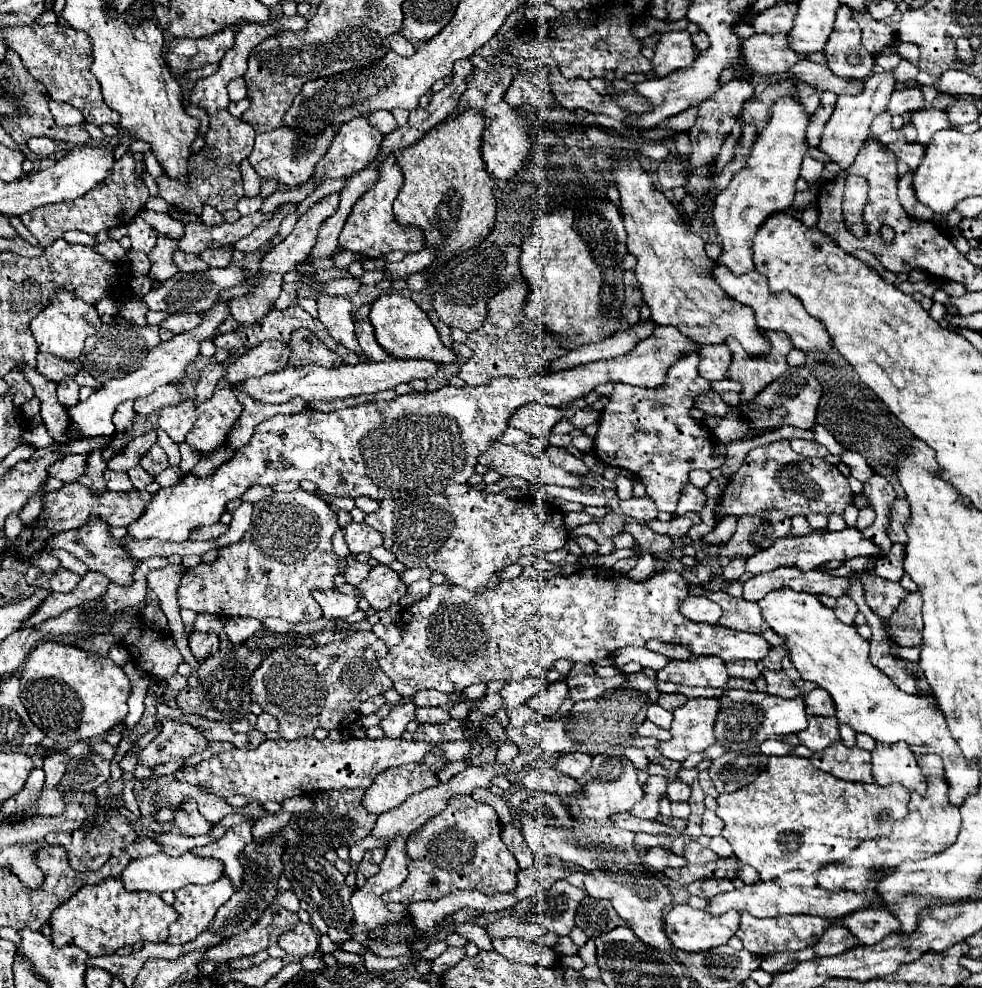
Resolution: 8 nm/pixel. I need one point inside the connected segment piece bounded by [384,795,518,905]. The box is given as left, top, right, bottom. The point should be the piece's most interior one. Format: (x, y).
(459, 849)

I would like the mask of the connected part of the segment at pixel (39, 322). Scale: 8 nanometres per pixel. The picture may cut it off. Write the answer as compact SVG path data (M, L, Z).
M56 289L48 307L30 321L30 331L38 341L38 351L52 353L62 359L80 357L86 337L96 333L98 329L100 329L100 315L96 313L96 307L84 303L82 299L78 299L74 293L68 293L66 289Z

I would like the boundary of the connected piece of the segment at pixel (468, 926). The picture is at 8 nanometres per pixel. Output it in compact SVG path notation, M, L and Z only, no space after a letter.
M455 923L450 924L448 927L450 931L454 931L454 933L460 933L460 935L464 935L468 941L472 941L480 951L490 951L492 949L492 939L488 937L488 933L482 929L482 927L477 926L472 923Z

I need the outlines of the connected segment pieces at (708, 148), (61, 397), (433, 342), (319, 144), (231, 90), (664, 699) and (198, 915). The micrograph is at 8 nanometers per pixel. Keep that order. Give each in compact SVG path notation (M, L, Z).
M728 81L720 87L720 91L716 91L716 95L712 95L712 99L706 99L700 103L698 107L698 119L694 123L694 127L690 129L690 141L692 141L692 155L690 155L690 171L694 171L700 165L710 165L716 157L718 151L724 143L724 139L728 137L736 117L740 115L740 109L744 105L744 101L748 101L754 95L754 85L748 81Z
M68 377L68 379L62 379L58 383L58 389L56 389L56 395L58 395L58 401L64 405L64 407L72 407L79 402L80 385Z
M384 293L372 303L370 311L370 323L374 327L374 337L378 339L380 347L390 353L396 359L426 359L434 363L454 363L456 355L452 349L448 349L440 337L434 325L430 323L428 315L408 297L398 293Z
M284 125L276 131L270 131L270 133L258 133L254 149L252 149L248 161L252 163L252 167L256 169L258 175L276 177L284 185L290 185L290 187L304 185L314 175L316 163L328 151L328 147L334 141L338 129L340 127L330 127L328 131L324 131L324 135L300 135L298 131L292 131L290 127Z
M240 77L240 79L232 79L232 81L228 83L228 95L230 95L232 101L244 99L244 79L242 79L242 77Z
M660 693L660 699L658 699L658 705L668 709L668 711L674 711L674 707L682 707L682 703L686 703L688 699L680 693Z
M226 875L216 879L216 883L188 885L176 891L172 907L178 911L178 921L170 927L168 943L182 945L196 939L196 935L210 925L218 907L224 905L232 893L234 885Z

